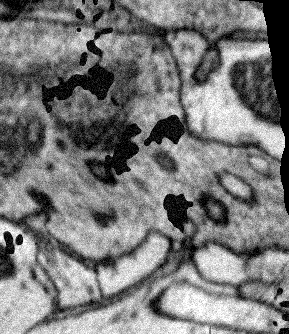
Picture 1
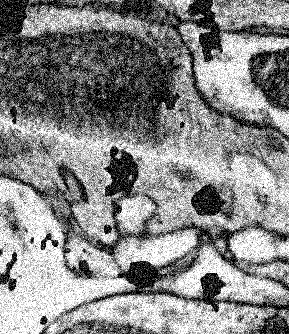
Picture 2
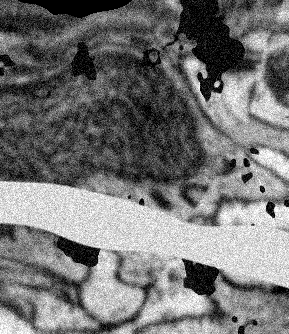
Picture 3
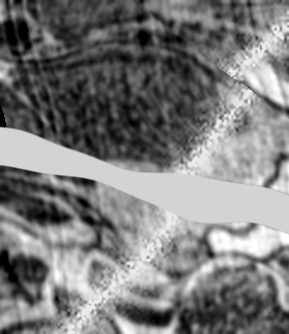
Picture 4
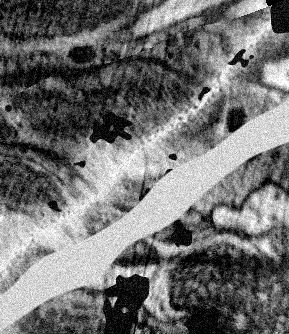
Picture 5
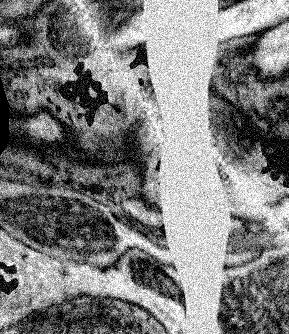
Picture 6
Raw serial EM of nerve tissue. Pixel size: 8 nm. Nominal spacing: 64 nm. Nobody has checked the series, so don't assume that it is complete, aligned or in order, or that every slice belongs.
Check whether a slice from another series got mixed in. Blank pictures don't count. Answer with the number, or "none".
none

